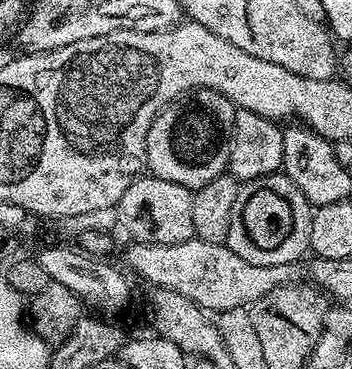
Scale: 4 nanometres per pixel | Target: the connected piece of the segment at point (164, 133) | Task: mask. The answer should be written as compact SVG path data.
M208 88L194 89L166 104L149 126L145 164L150 175L192 190L224 175L236 111L235 104L225 94Z

